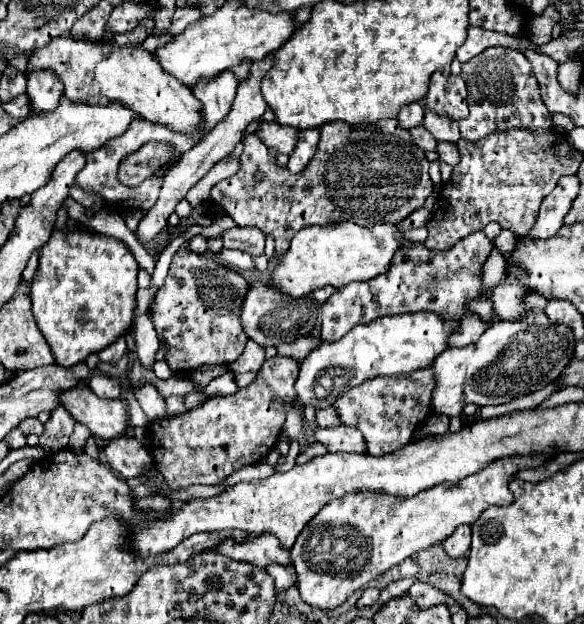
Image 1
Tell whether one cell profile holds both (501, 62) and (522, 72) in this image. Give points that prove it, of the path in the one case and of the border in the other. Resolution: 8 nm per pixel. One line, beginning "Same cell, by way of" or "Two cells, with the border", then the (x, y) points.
Same cell, by way of (511, 67)

